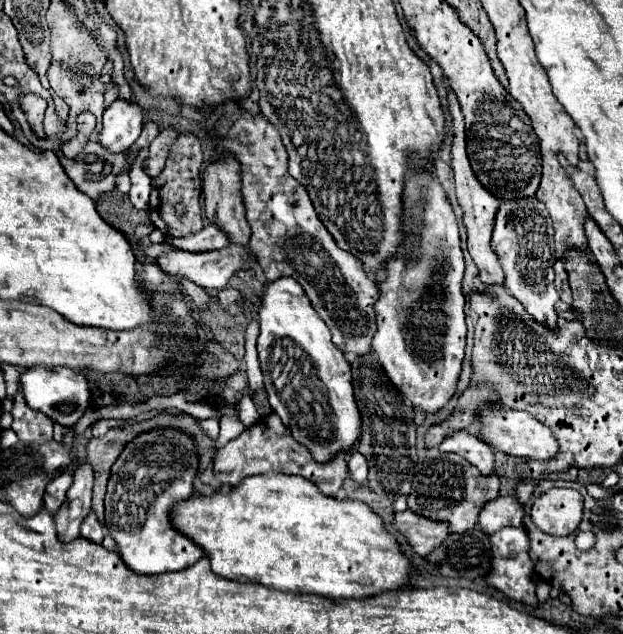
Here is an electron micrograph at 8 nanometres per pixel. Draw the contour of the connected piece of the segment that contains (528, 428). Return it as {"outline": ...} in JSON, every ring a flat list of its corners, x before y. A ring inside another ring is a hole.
{"outline":[[486,409,482,411,482,439,496,451,502,451,512,457,520,459,536,459,536,461,548,461,554,459,558,453,558,441,550,429,546,429,538,419,534,419,526,411,504,411,504,409]]}

